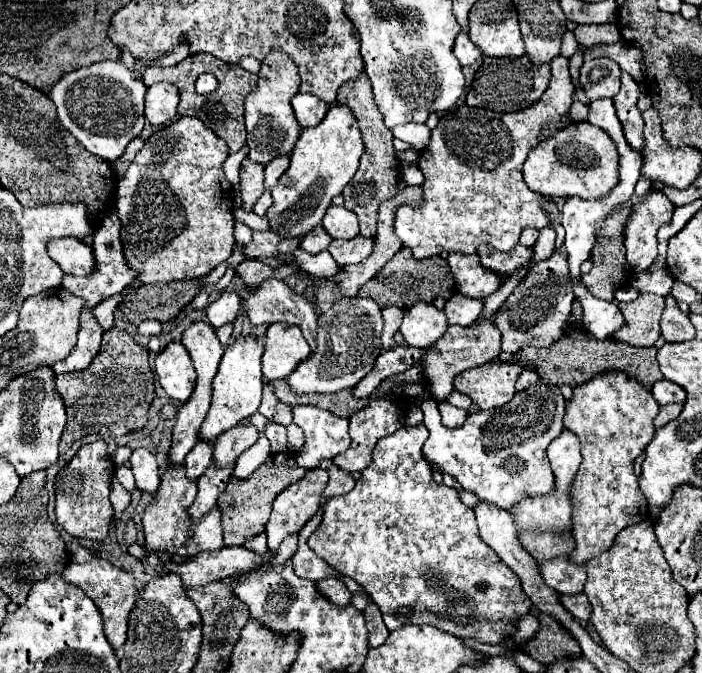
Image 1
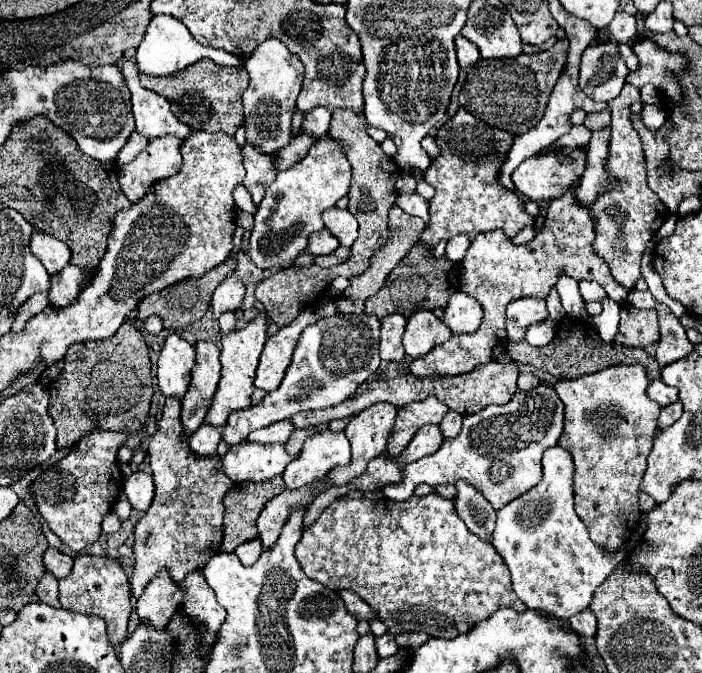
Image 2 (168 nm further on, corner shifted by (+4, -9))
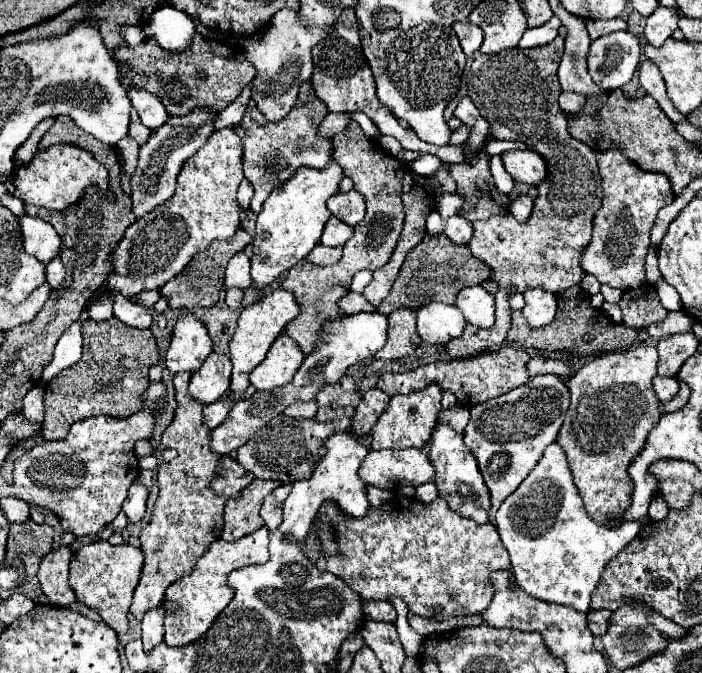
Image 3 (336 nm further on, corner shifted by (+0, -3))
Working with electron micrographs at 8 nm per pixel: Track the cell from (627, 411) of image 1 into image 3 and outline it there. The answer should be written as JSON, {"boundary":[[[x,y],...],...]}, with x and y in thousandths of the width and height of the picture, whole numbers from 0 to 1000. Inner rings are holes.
{"boundary":[[[906,516],[886,525],[863,525],[858,530],[849,530],[821,557],[806,563],[806,575],[812,578],[815,593],[792,658],[803,667],[812,700],[818,706],[818,721],[826,730],[838,765],[852,780],[860,780],[869,765],[883,765],[895,753],[900,736],[900,715],[892,697],[897,685],[915,670],[923,643],[932,637],[934,626],[943,617],[937,608],[940,596],[929,578],[929,563],[934,560],[934,539],[937,522],[932,516]]]}

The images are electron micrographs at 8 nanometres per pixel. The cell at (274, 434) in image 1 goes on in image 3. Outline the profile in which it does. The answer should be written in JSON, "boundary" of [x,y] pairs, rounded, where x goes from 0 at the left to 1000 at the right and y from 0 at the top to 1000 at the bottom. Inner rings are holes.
{"boundary":[[[444,593],[444,596],[419,596],[416,602],[407,605],[405,617],[410,617],[410,620],[439,620],[439,623],[444,623],[444,620],[450,617],[450,611],[453,611],[450,593]]]}

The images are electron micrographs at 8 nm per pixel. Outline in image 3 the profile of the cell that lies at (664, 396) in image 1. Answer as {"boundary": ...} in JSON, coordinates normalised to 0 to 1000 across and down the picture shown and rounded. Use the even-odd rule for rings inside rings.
{"boundary":[[[940,557],[932,560],[932,581],[943,599],[954,596],[966,584],[966,575],[969,572],[963,560],[940,560]]]}

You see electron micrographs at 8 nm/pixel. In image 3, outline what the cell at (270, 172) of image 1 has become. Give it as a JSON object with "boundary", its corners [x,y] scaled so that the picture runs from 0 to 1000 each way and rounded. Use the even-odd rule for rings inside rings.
{"boundary":[[[467,168],[456,186],[456,201],[476,204],[479,198],[487,198],[499,180],[501,180],[499,168]]]}

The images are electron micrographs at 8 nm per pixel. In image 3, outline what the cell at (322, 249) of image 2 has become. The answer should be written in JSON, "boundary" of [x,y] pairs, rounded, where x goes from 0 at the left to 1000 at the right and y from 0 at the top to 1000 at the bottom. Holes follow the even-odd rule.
{"boundary":[[[470,322],[459,346],[459,361],[467,367],[481,367],[481,364],[490,364],[501,352],[501,346],[504,340],[499,334],[493,334],[479,322]]]}

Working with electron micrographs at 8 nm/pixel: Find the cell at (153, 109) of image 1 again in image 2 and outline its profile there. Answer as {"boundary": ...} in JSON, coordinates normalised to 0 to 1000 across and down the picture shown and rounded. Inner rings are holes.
{"boundary":[[[191,85],[184,89],[172,86],[165,97],[177,103],[177,117],[188,138],[188,168],[194,177],[197,198],[202,198],[211,207],[219,207],[228,201],[251,201],[256,207],[265,207],[274,198],[271,189],[265,189],[262,183],[254,183],[254,177],[245,171],[239,147],[199,126]]]}

